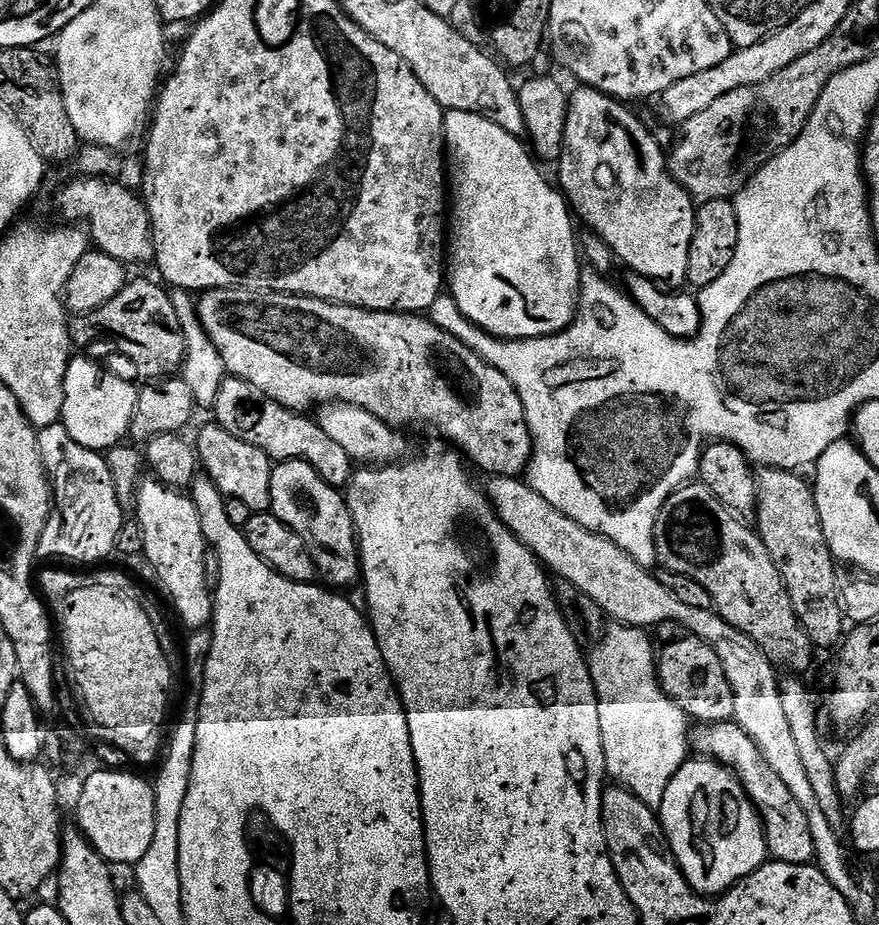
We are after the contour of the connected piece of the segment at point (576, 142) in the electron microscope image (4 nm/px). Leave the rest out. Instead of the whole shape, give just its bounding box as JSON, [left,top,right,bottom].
[558,87,697,286]

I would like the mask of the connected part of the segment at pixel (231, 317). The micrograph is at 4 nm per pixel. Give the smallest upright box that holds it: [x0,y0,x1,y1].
[198,288,532,478]

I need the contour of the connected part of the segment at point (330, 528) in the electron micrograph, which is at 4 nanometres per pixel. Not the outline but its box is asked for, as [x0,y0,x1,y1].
[270,460,361,590]

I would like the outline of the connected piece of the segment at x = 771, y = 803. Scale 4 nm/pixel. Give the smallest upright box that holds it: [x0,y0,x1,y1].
[690,722,816,864]

